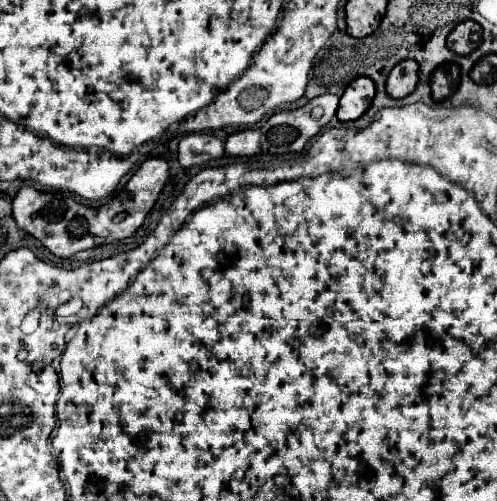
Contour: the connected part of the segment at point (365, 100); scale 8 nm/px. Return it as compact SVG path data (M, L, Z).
M358 77L358 79L354 79L354 81L346 87L344 95L340 97L340 107L338 107L336 117L338 117L340 121L360 119L360 117L368 111L374 95L376 95L374 81L370 81L368 77Z

